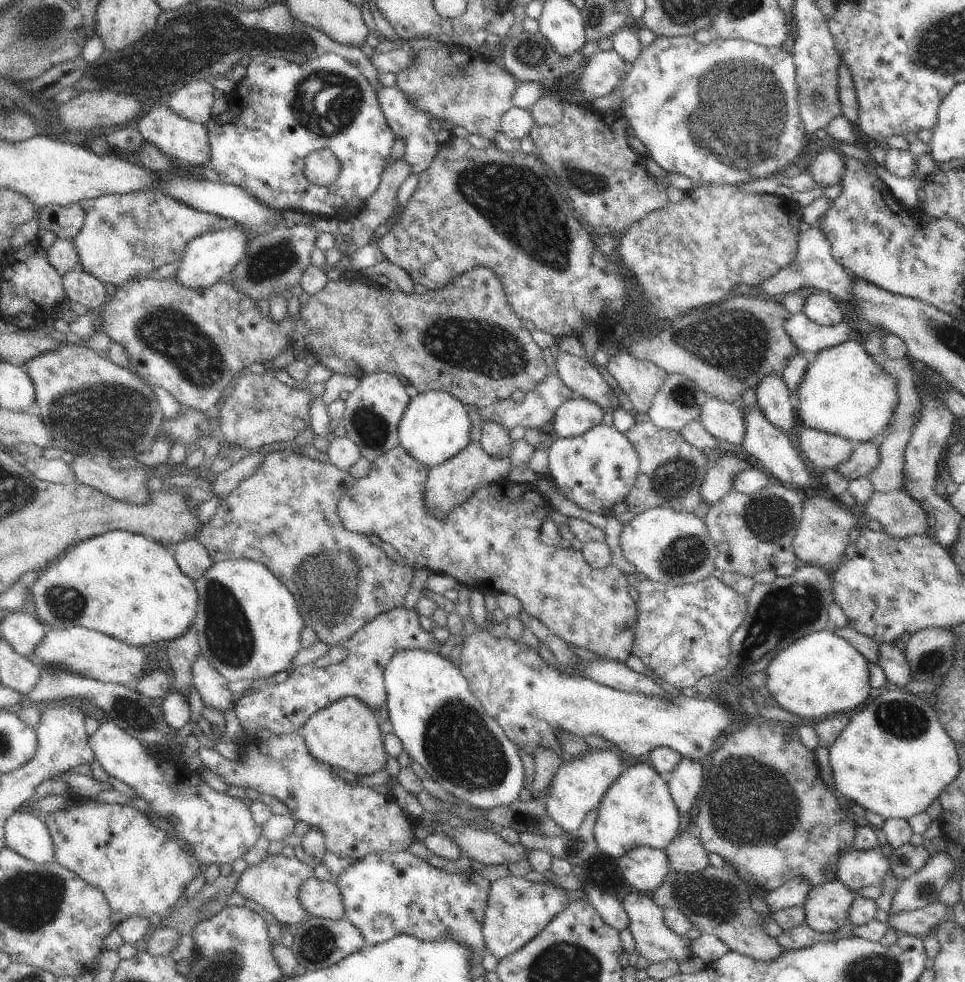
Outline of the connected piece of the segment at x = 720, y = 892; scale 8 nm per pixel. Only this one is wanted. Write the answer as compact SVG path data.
M709 865L698 873L678 873L670 868L664 883L654 892L650 892L655 904L662 908L674 908L680 910L693 927L700 930L700 933L716 936L729 951L735 951L742 955L750 956L758 962L770 962L779 958L785 949L774 939L764 932L764 924L768 916L756 912L751 904L751 888L740 881L734 872L730 872L726 867L717 869Z

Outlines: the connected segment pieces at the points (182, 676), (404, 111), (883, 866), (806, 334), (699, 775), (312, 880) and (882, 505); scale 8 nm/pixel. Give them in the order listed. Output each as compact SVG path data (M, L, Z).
M192 622L192 626L188 628L186 634L172 640L167 651L170 668L172 674L174 674L172 689L188 696L193 685L192 664L196 662L196 658L201 654L195 622Z
M386 87L377 93L378 104L386 117L388 127L396 137L402 137L406 142L406 153L404 159L411 165L411 174L421 175L430 165L440 148L436 132L431 128L432 116L427 111L420 111L403 91L395 87Z
M850 848L840 854L835 878L855 894L868 886L878 886L890 870L888 858L878 849L858 851Z
M804 312L790 314L784 324L792 343L800 350L820 353L826 348L843 344L852 332L850 322L842 320L838 325L818 325L808 319Z
M685 757L670 776L667 786L679 814L685 821L688 819L689 811L697 801L705 778L706 768L703 768L703 762L692 761Z
M312 876L300 886L298 900L310 917L338 920L344 917L344 904L340 889L335 882Z
M904 490L873 491L866 511L874 525L895 538L928 534L928 514Z

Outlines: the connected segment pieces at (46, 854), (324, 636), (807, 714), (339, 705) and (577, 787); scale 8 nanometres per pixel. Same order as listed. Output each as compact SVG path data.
M17 810L4 822L4 832L10 850L40 864L55 861L52 836L42 817Z
M293 447L268 453L264 463L221 502L216 514L202 527L197 536L197 540L206 548L206 552L214 563L247 558L266 564L270 568L270 572L293 594L305 624L317 632L319 641L325 643L329 650L336 648L338 644L344 644L354 636L359 628L374 620L379 614L401 607L413 582L413 570L410 566L396 564L372 537L347 530L340 521L337 514L339 499L352 488L354 482L354 478L348 471L339 470L328 461L324 463L312 460L312 458L296 452Z
M831 628L810 634L783 652L767 667L766 689L782 709L804 720L824 720L860 706L870 694L869 660Z
M344 697L313 714L299 732L300 736L304 738L308 752L318 762L328 763L337 769L349 770L358 776L370 776L370 774L384 769L389 758L384 750L384 736L380 731L381 721L375 710L368 708L362 700L358 700L356 697Z
M599 749L590 751L584 757L564 756L564 762L545 790L542 800L546 815L552 818L564 833L572 833L582 825L584 818L594 809L599 808L608 788L623 774L624 764L617 749Z

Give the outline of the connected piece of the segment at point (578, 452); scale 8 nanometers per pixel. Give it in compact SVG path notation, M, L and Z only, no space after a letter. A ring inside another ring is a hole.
M601 423L575 438L547 436L548 466L553 484L566 499L588 512L608 516L614 505L623 502L638 481L640 458L630 440L614 425Z

